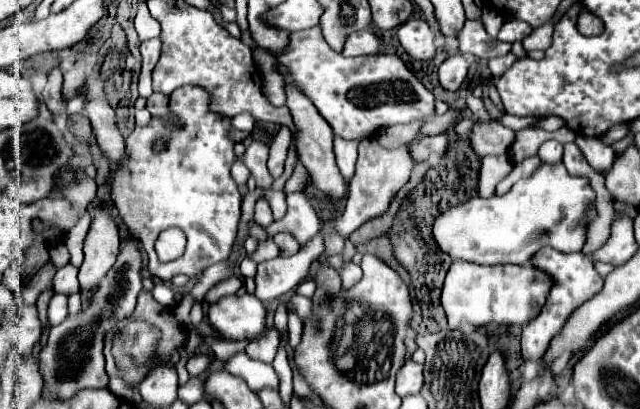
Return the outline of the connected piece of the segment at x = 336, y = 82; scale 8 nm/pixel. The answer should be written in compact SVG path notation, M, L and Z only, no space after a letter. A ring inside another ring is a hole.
M321 26L289 34L289 44L287 48L283 48L283 52L279 52L277 62L285 80L295 84L315 104L319 114L329 122L333 134L345 140L361 142L373 138L379 128L389 128L393 124L411 124L415 120L435 116L435 96L415 78L413 72L407 70L407 66L397 54L371 54L363 58L361 56L345 58L325 44Z

